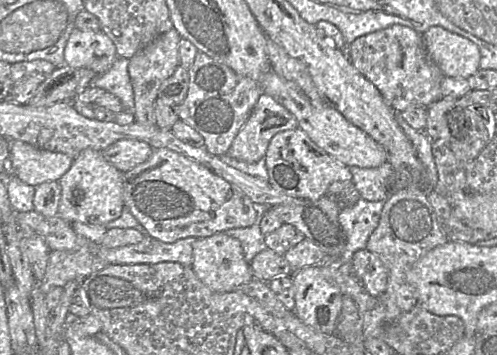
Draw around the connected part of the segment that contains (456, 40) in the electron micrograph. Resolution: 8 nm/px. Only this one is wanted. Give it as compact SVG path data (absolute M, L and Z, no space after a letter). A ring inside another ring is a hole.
M432 26L422 39L428 57L445 77L468 78L480 69L479 48L468 38Z

